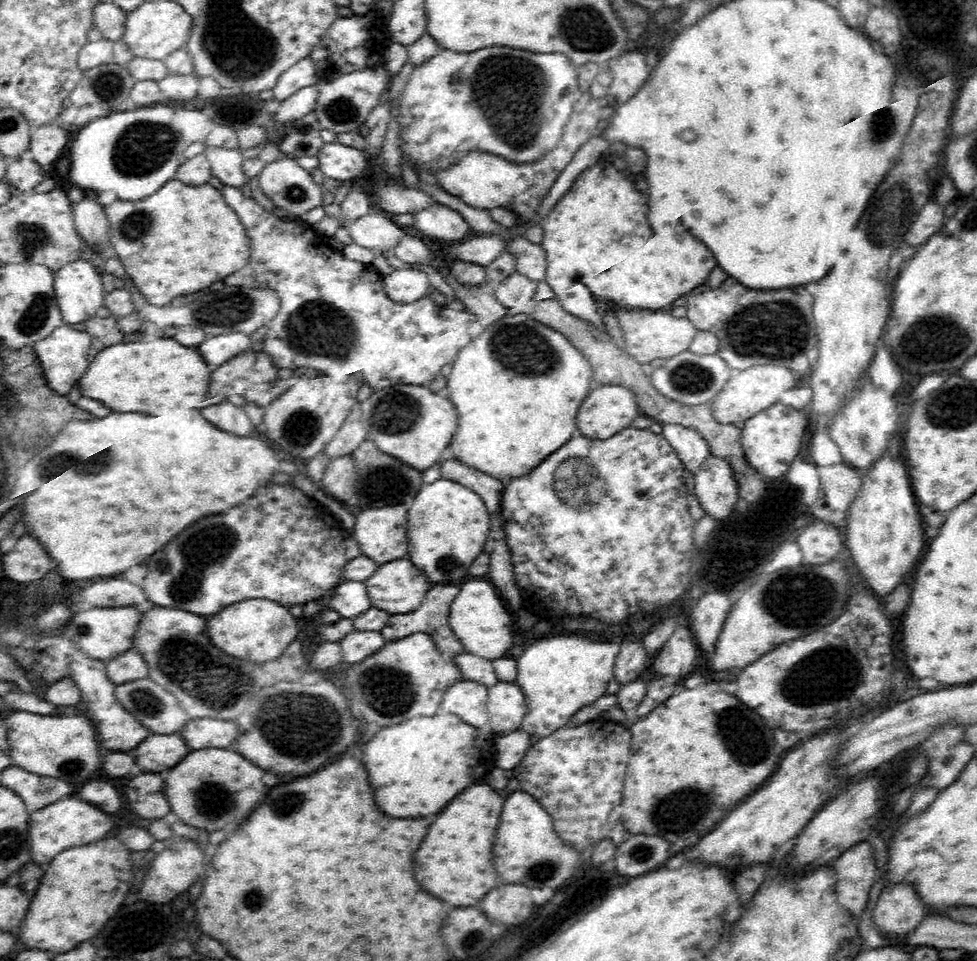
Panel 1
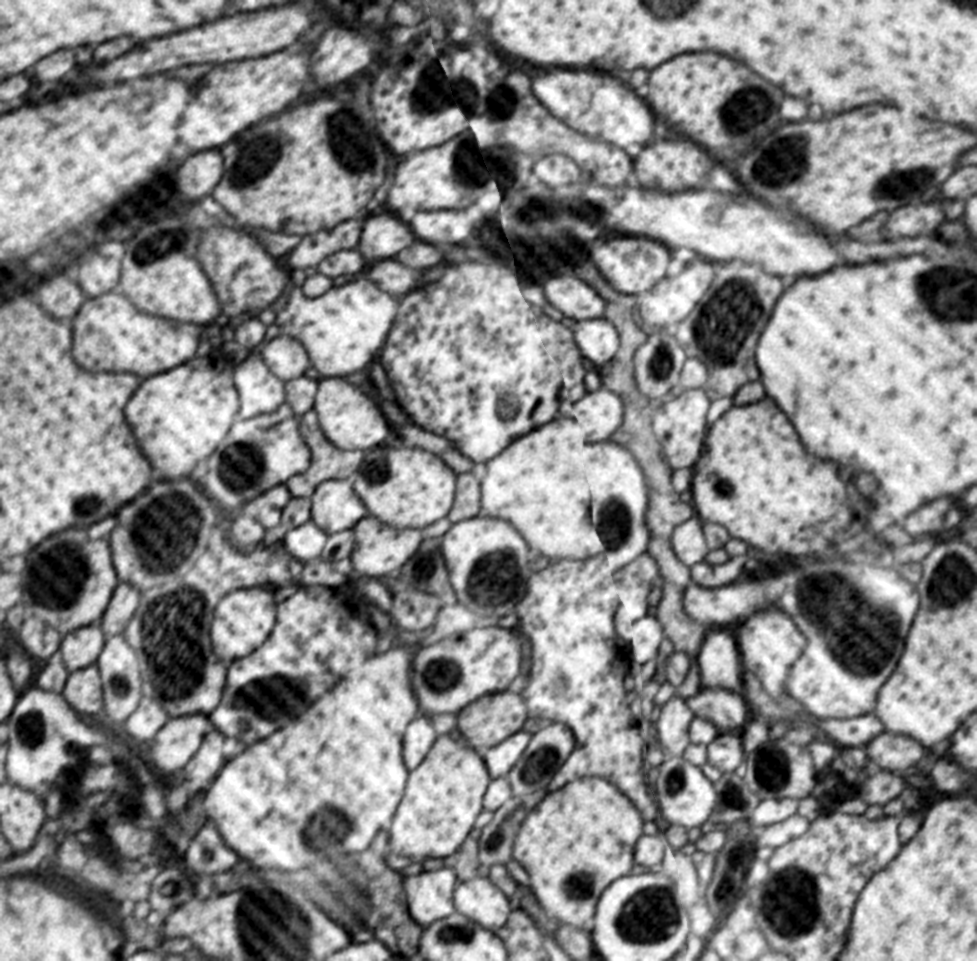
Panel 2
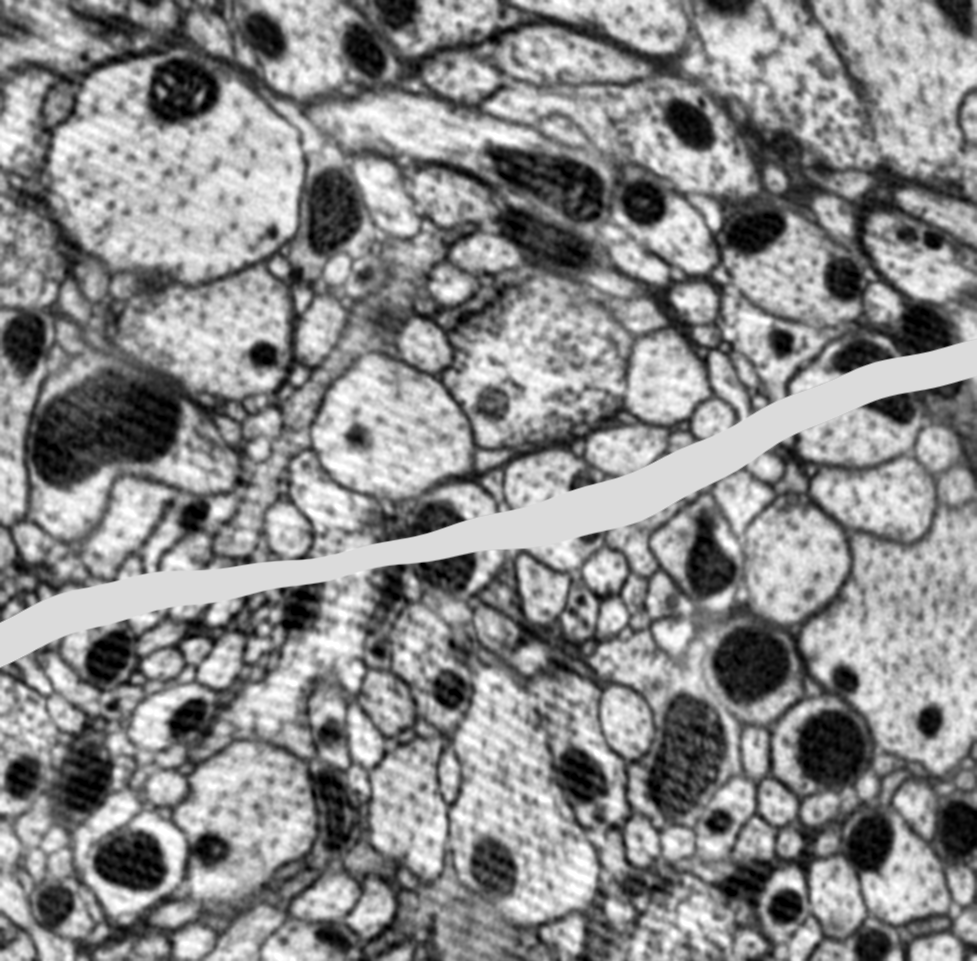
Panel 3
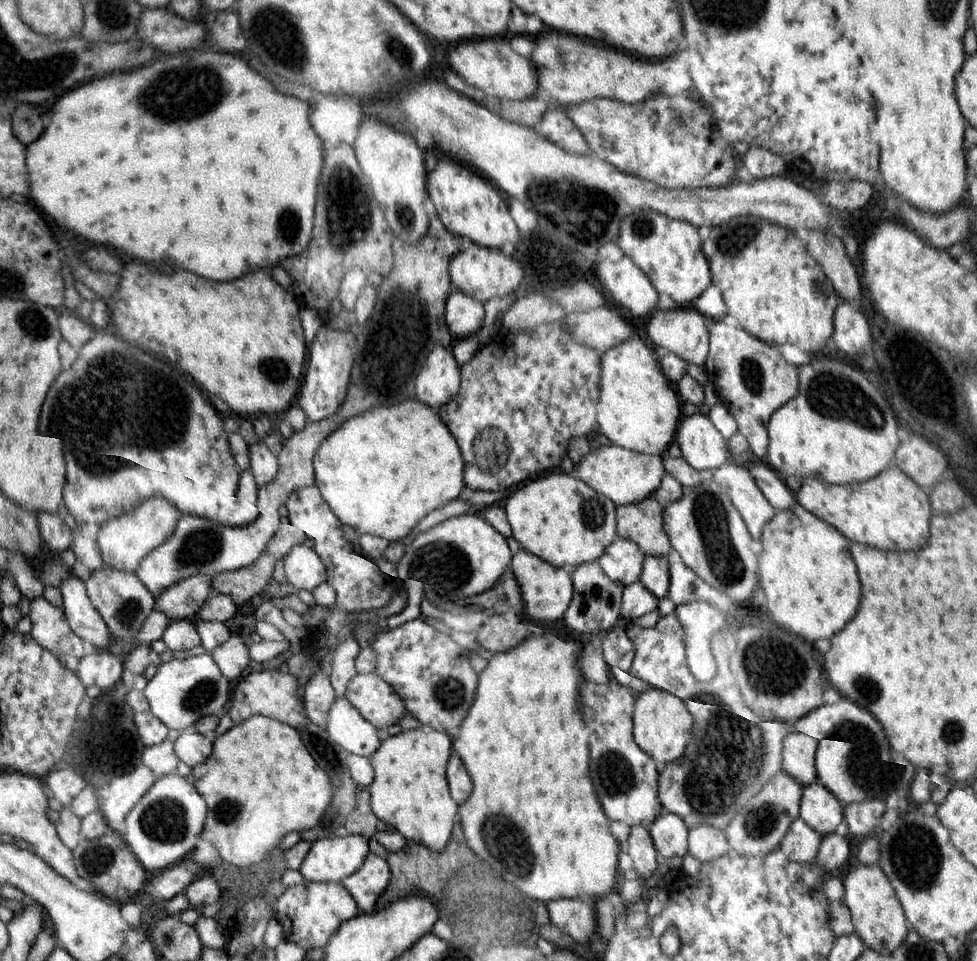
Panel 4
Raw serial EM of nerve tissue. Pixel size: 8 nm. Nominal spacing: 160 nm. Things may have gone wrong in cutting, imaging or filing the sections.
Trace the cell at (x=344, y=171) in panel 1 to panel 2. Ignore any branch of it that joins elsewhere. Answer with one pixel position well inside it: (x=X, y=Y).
(x=724, y=753)

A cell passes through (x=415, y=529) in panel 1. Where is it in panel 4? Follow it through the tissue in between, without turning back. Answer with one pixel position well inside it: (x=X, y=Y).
(x=555, y=515)

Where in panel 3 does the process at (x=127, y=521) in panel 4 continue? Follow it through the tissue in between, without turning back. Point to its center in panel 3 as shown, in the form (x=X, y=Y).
(x=136, y=508)

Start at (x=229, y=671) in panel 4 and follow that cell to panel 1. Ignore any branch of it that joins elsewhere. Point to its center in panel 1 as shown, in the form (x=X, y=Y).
(x=375, y=231)

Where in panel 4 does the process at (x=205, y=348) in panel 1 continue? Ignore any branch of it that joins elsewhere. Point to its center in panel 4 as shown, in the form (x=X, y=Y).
(x=346, y=726)

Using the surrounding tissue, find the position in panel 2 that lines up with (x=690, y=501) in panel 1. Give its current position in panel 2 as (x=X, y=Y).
(x=549, y=312)

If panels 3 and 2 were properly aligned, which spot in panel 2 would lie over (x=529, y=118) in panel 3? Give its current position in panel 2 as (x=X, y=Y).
(x=580, y=162)

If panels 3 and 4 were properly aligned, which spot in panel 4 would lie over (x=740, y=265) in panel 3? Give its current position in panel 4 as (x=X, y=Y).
(x=716, y=281)

